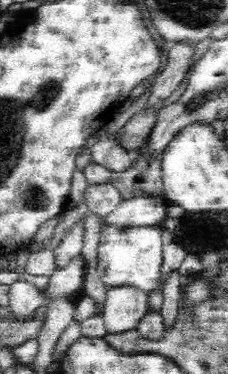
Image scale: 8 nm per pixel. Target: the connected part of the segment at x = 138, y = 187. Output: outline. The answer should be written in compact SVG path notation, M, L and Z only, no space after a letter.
M143 147L133 153L131 163L120 171L111 171L109 181L118 187L123 199L138 195L163 195L163 153L154 154Z

